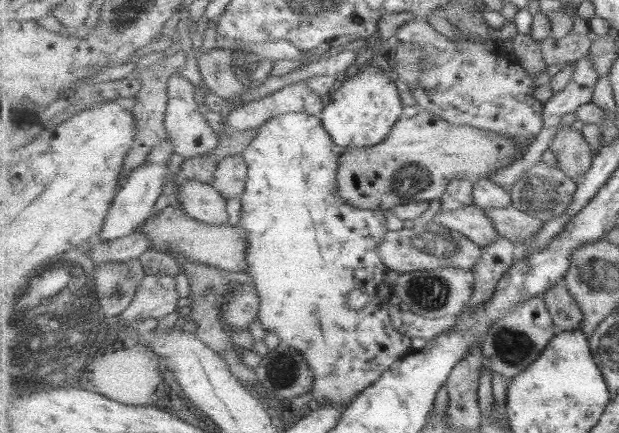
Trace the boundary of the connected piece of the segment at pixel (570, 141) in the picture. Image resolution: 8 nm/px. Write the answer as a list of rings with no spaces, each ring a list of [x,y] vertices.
[[[562,125],[550,149],[557,158],[556,167],[562,169],[577,184],[593,165],[593,154],[582,131]]]

